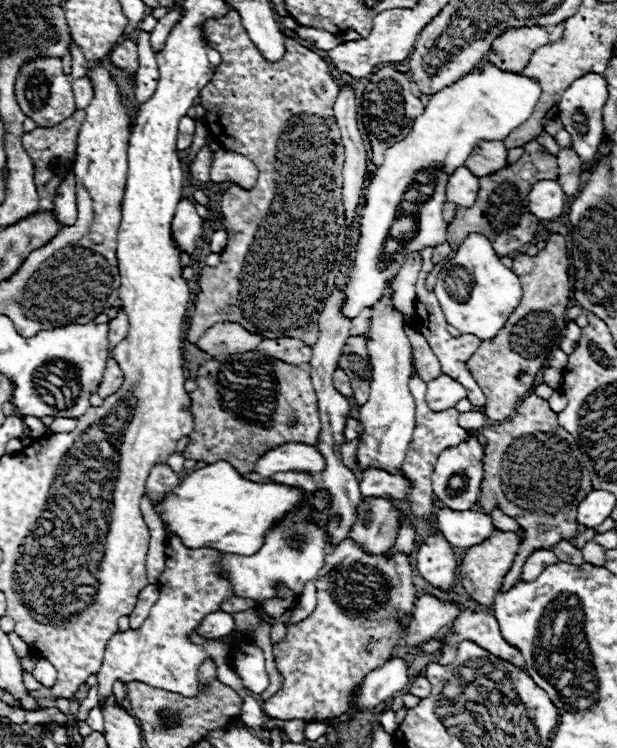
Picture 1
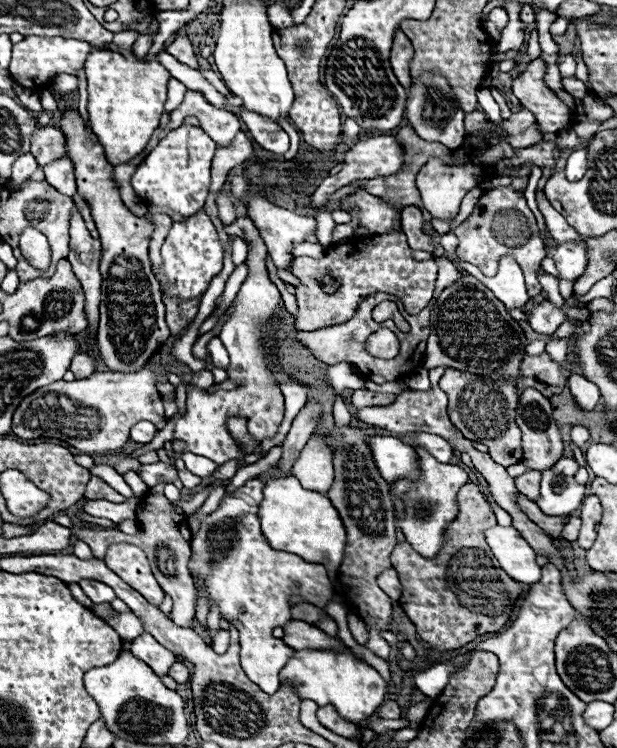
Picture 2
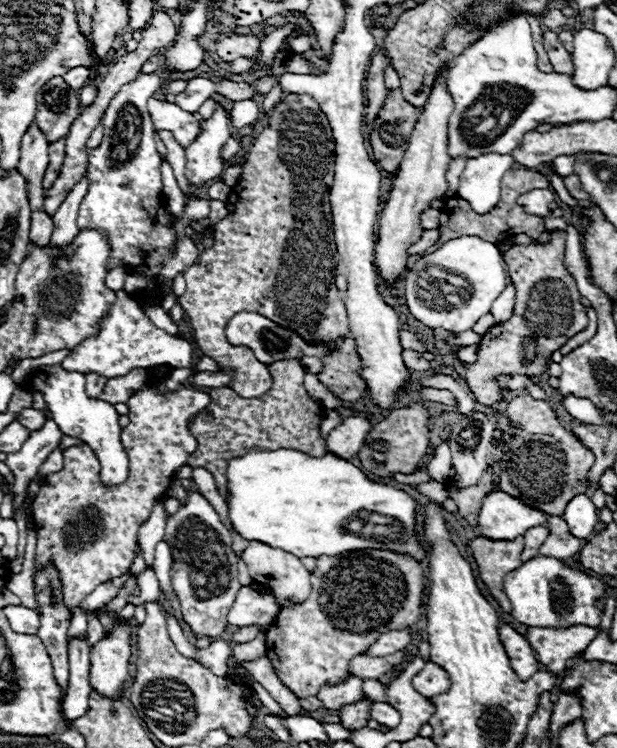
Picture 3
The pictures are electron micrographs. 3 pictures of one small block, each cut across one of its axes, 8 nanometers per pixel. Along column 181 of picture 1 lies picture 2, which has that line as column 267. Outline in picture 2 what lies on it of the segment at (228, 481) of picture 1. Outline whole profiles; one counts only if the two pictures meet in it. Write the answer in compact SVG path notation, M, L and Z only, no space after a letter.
M270 478L264 486L264 500L260 504L260 524L266 540L272 548L300 556L310 564L324 564L328 578L336 580L338 568L344 560L346 530L332 502L320 494L300 486L298 478Z

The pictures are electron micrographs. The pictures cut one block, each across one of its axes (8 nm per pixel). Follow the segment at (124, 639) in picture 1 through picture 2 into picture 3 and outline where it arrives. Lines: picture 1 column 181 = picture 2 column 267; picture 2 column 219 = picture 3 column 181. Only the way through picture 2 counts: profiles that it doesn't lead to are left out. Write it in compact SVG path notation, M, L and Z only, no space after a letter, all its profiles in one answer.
M190 492L186 506L166 518L164 542L168 542L172 550L172 588L180 600L184 620L200 638L218 638L228 626L228 610L242 588L238 582L236 554L232 550L232 532L226 530L202 494Z

